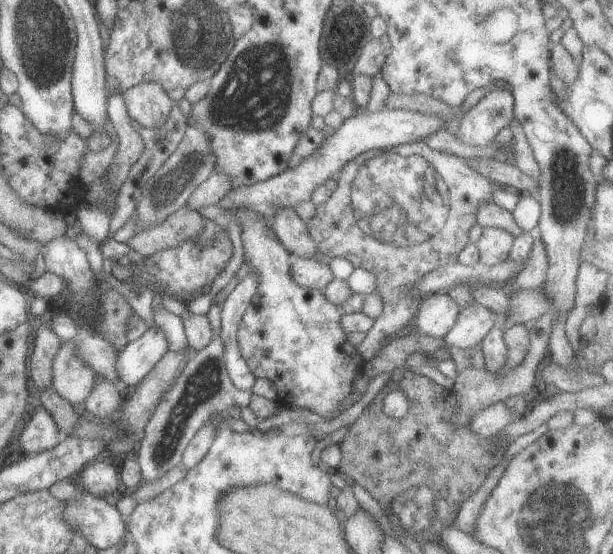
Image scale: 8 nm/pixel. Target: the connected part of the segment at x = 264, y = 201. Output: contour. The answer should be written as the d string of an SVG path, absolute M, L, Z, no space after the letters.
M385 106L372 113L355 112L355 114L347 117L338 128L334 129L322 143L319 143L316 150L301 159L294 167L287 166L279 174L267 180L256 182L254 185L231 189L215 205L226 212L230 212L231 209L252 210L270 219L279 209L285 207L293 209L301 201L309 201L311 192L317 186L323 185L325 180L330 178L333 173L337 173L354 156L368 150L379 152L390 146L425 140L428 134L439 129L445 129L445 126L446 123L442 114L428 115L411 110L389 109Z

